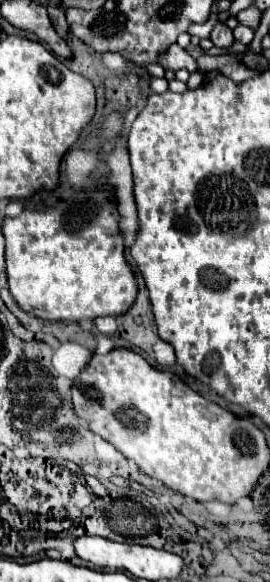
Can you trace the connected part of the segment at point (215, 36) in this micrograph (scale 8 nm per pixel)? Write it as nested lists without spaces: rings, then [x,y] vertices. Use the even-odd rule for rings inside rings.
[[[218,22],[210,34],[210,39],[214,46],[218,48],[228,48],[234,42],[232,30],[225,23]]]

